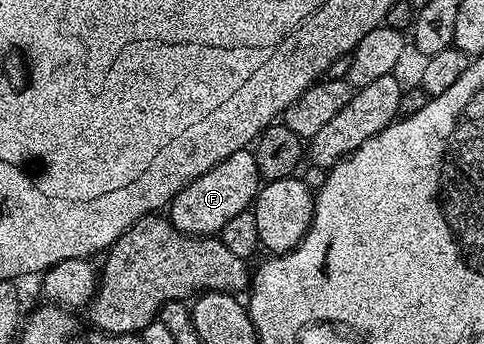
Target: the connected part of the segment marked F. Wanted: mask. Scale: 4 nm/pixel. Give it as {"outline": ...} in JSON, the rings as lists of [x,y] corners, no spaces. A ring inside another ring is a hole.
{"outline":[[[252,149],[236,150],[223,161],[216,162],[203,176],[191,180],[189,186],[184,186],[169,203],[167,217],[181,234],[220,235],[227,220],[252,207],[262,185],[263,179],[255,164]]]}

